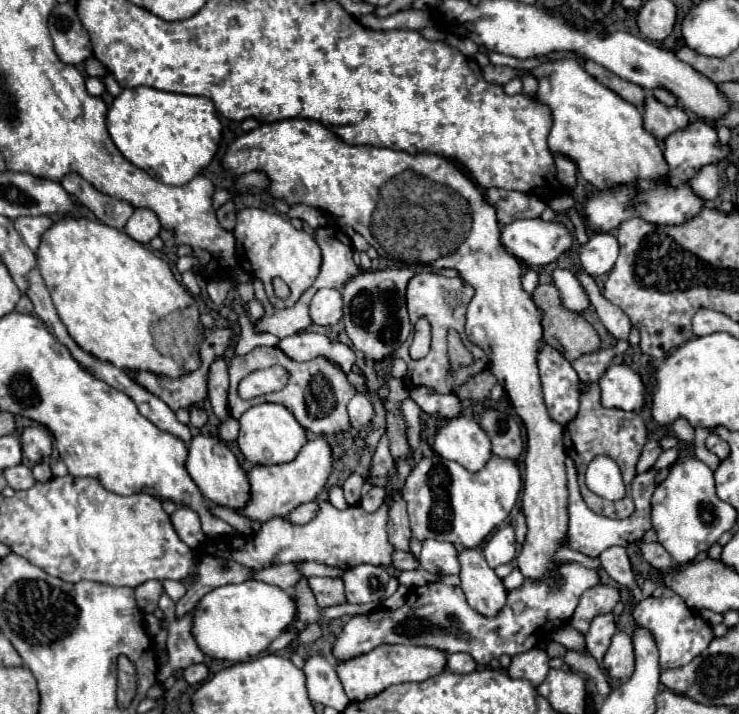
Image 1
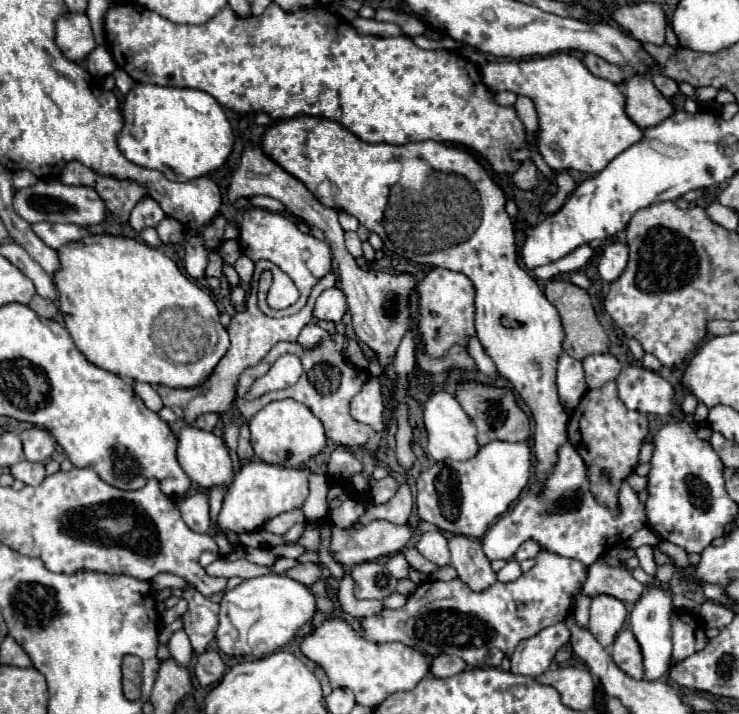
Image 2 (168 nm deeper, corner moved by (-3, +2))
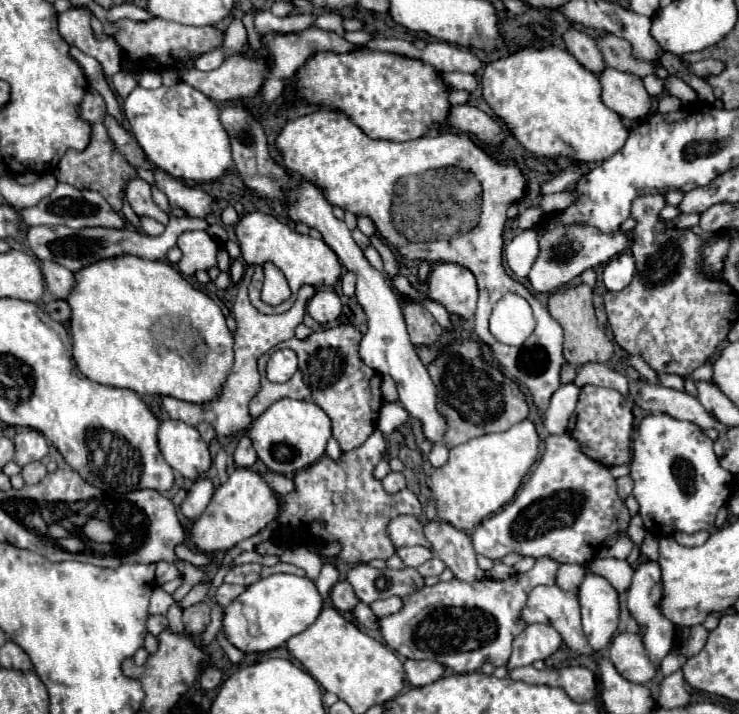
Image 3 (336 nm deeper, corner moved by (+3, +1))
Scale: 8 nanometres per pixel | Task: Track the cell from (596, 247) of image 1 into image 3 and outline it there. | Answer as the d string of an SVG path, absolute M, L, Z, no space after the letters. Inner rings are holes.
M621 252L611 258L603 268L603 284L607 290L623 290L633 278L633 256L629 252Z

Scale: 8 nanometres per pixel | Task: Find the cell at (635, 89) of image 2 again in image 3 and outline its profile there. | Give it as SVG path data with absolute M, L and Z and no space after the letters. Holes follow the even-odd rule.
M605 68L605 74L599 74L603 86L603 102L607 108L617 112L621 118L645 120L651 110L651 96L647 94L641 78L625 74L621 70Z

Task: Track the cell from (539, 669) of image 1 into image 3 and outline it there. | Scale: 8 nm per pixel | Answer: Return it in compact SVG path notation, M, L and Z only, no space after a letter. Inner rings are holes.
M529 624L515 640L513 640L513 654L507 662L507 670L529 666L535 660L549 658L561 646L561 636L553 626L547 624Z

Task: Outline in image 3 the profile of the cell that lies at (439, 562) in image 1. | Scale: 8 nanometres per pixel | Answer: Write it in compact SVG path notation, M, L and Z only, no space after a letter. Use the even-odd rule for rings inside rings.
M425 546L399 548L397 554L399 554L399 558L405 562L405 566L409 566L409 568L417 568L417 566L421 566L423 562L427 562L427 560L433 558L431 548L425 548Z

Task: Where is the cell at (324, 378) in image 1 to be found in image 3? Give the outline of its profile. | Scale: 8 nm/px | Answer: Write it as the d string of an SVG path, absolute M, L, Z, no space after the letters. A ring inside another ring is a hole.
M341 324L331 330L313 332L307 340L291 338L291 340L277 344L275 348L271 348L267 354L263 354L259 358L261 388L249 402L251 418L261 416L273 402L277 402L281 398L295 398L295 400L313 402L331 418L333 438L339 442L343 452L349 452L349 450L361 446L369 438L369 434L375 430L377 414L379 414L379 408L383 402L381 392L379 392L381 374L371 370L369 366L365 366L363 360L359 358L357 346L359 346L361 336L363 334L355 326ZM279 348L295 350L295 354L299 358L299 374L295 374L285 384L271 384L265 378L265 362Z

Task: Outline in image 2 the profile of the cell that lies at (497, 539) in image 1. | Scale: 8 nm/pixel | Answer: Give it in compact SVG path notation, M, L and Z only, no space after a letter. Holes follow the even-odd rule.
M565 441L557 449L557 463L553 465L553 471L545 477L545 481L533 483L509 513L499 517L491 525L491 529L487 529L485 537L481 539L483 553L491 561L493 559L509 561L519 549L519 545L523 545L525 541L531 539L541 541L541 535L545 533L543 527L547 525L547 551L559 557L577 559L589 567L611 547L625 543L635 531L647 525L645 507L639 503L637 493L629 487L627 481L623 481L619 489L619 499L629 499L629 505L621 507L619 515L597 503L595 495L591 493L587 467L583 459L575 451L575 447L569 441Z

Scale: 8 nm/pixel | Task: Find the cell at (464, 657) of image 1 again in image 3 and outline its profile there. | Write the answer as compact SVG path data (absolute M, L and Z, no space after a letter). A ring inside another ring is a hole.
M405 660L405 672L411 686L427 686L443 676L445 666L433 660Z

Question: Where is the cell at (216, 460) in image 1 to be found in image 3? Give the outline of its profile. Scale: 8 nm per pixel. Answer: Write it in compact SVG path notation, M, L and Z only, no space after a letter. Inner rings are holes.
M163 420L159 426L159 448L167 464L189 480L199 480L213 464L209 444L195 426L181 420Z

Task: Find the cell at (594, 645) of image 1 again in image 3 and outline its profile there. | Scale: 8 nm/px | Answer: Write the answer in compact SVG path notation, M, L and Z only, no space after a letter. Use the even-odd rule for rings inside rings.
M587 574L579 588L579 604L583 618L583 632L593 650L603 650L619 624L617 592L605 578Z

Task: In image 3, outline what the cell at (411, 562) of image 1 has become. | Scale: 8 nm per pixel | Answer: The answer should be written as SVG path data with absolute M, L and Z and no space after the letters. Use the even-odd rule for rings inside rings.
M431 558L429 562L425 562L417 568L417 572L421 576L439 576L443 570L445 570L445 564L439 558Z

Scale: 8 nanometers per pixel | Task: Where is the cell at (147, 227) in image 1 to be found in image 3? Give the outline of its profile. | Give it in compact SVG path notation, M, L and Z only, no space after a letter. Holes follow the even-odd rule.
M141 178L131 180L127 184L127 192L125 194L127 194L127 200L129 200L129 204L131 204L131 208L133 208L133 212L137 216L149 216L153 220L159 220L161 224L169 222L169 216L153 202L151 186L145 180L141 180Z

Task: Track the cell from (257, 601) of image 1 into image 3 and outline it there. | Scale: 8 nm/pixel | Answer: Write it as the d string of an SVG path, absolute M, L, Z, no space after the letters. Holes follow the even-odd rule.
M271 574L245 588L229 606L223 608L223 632L241 652L267 652L283 646L291 636L301 634L315 622L323 600L309 578L293 574Z

